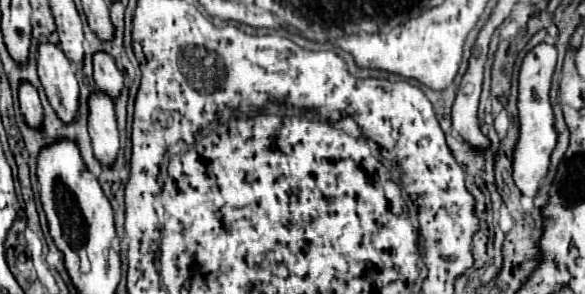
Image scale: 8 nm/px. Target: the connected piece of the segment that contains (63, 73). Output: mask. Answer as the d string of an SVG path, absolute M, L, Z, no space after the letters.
M44 41L38 45L38 77L46 91L50 105L58 113L58 117L64 123L74 121L76 111L78 111L78 81L74 77L74 63L70 63L70 59L66 59L66 55L62 55L62 49L50 41Z

